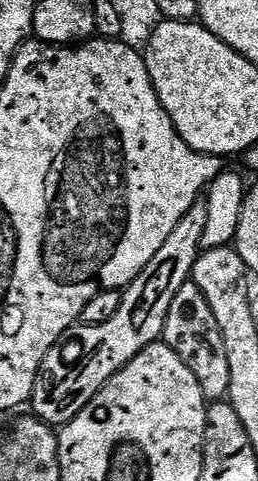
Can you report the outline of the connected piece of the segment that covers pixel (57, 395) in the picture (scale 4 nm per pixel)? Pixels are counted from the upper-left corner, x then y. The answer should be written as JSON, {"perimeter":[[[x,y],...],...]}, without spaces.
{"perimeter":[[[205,201],[192,204],[192,208],[184,212],[180,224],[172,228],[172,236],[160,244],[160,252],[152,256],[149,264],[139,272],[138,279],[125,287],[120,312],[99,326],[75,325],[69,336],[50,349],[36,376],[33,417],[55,428],[65,426],[100,393],[116,372],[124,369],[144,348],[161,339],[164,320],[168,308],[172,308],[176,292],[180,292],[185,282],[191,281],[202,250],[206,217],[208,208]]]}

